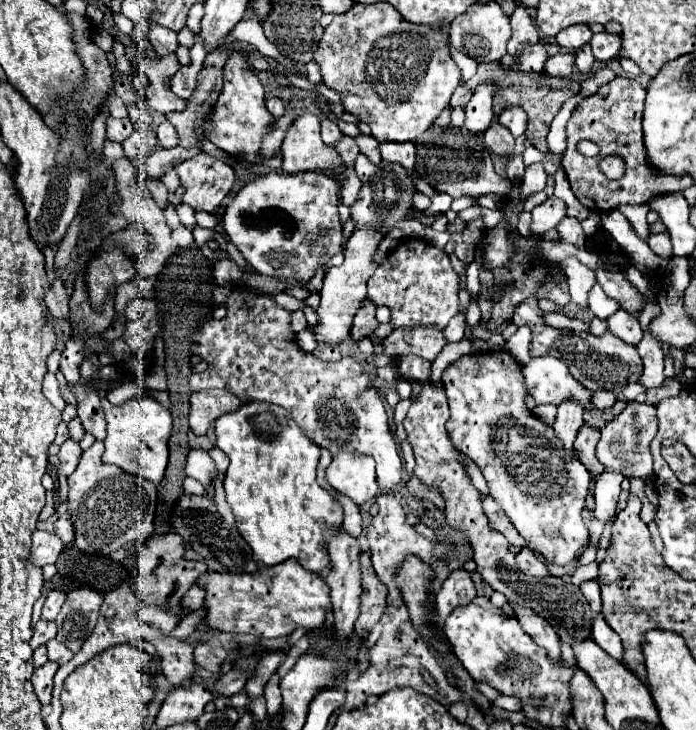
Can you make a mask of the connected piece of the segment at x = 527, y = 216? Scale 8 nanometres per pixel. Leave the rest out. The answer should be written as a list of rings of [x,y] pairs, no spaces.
[[[523,211],[523,213],[519,215],[519,227],[517,227],[517,231],[521,233],[521,237],[535,237],[535,235],[531,233],[531,213]]]

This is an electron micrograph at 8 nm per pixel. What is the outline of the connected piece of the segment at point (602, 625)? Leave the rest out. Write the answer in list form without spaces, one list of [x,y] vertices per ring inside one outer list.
[[[601,613],[597,615],[597,619],[593,623],[593,639],[605,653],[609,653],[613,659],[621,661],[621,657],[623,657],[621,639],[617,633],[613,633],[613,629],[609,629],[609,625],[603,621]]]

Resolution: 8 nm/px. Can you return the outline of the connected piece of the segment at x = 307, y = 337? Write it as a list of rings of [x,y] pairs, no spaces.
[[[303,329],[301,333],[297,333],[297,343],[301,349],[305,349],[309,353],[317,347],[317,341],[313,341],[313,333],[309,333],[309,329]]]

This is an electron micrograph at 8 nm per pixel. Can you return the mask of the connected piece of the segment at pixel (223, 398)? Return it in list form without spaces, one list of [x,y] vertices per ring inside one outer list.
[[[209,389],[191,395],[191,413],[189,427],[195,435],[207,435],[211,423],[215,423],[221,415],[239,409],[241,401],[223,389]]]

